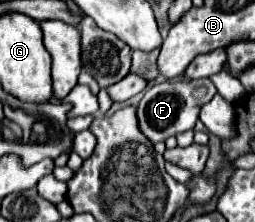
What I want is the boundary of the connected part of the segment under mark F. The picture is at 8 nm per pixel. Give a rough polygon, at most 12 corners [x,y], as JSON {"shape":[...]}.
{"shape":[[210,79],[152,85],[140,105],[152,141],[194,129]]}

